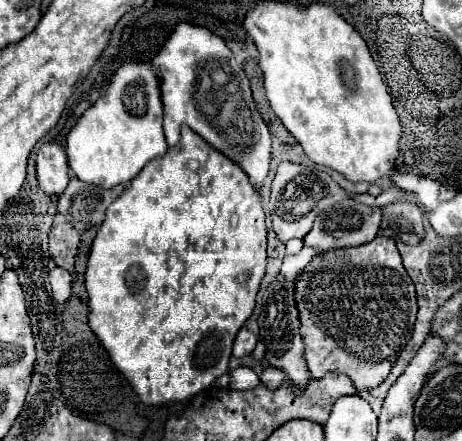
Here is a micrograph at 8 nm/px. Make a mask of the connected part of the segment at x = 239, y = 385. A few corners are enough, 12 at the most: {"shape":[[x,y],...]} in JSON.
{"shape":[[250,366],[230,372],[230,390],[254,390],[260,378]]}

